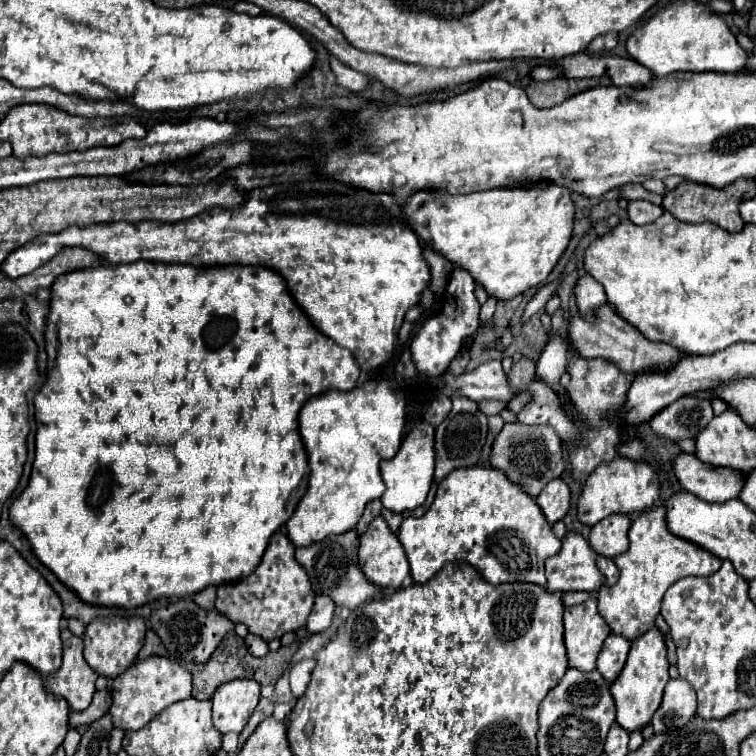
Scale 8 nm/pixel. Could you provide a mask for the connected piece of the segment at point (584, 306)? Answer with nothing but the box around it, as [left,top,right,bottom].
[574,276,606,322]

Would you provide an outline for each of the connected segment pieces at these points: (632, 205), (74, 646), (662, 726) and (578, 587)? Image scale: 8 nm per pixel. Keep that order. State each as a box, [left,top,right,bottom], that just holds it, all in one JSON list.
[[626,200,664,224],[44,628,98,712],[652,678,696,732],[546,532,604,592]]

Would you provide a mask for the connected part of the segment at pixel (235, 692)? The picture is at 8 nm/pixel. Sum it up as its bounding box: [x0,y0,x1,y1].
[212,682,260,734]

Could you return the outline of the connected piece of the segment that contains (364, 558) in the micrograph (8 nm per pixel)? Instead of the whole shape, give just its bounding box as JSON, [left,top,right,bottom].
[358,516,410,590]

